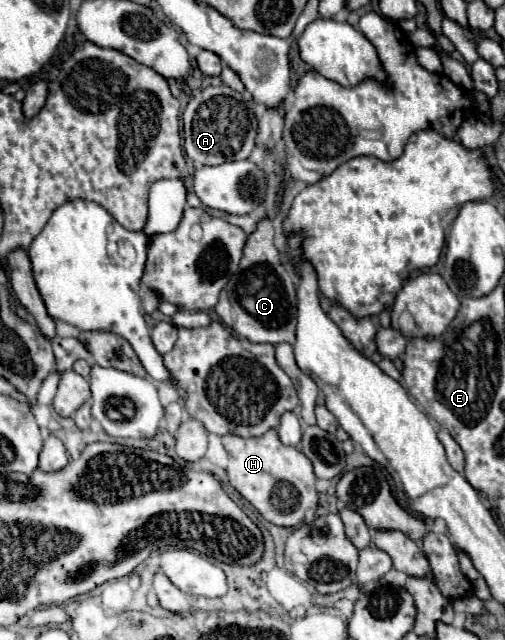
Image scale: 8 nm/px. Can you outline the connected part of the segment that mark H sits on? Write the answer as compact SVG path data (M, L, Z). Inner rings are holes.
M268 430L260 438L240 438L234 434L222 436L222 444L228 452L228 480L230 484L272 524L298 526L304 520L308 508L316 508L318 492L314 488L316 476L312 462L296 448L284 446L278 440L276 430Z

